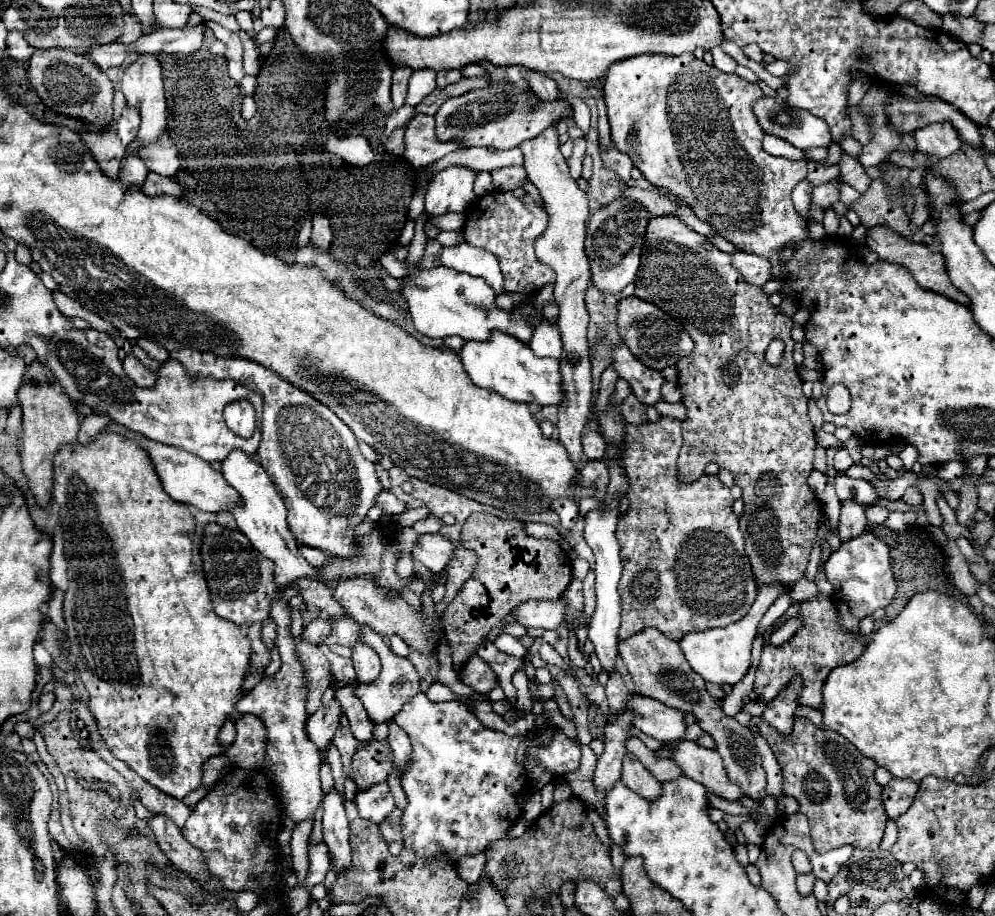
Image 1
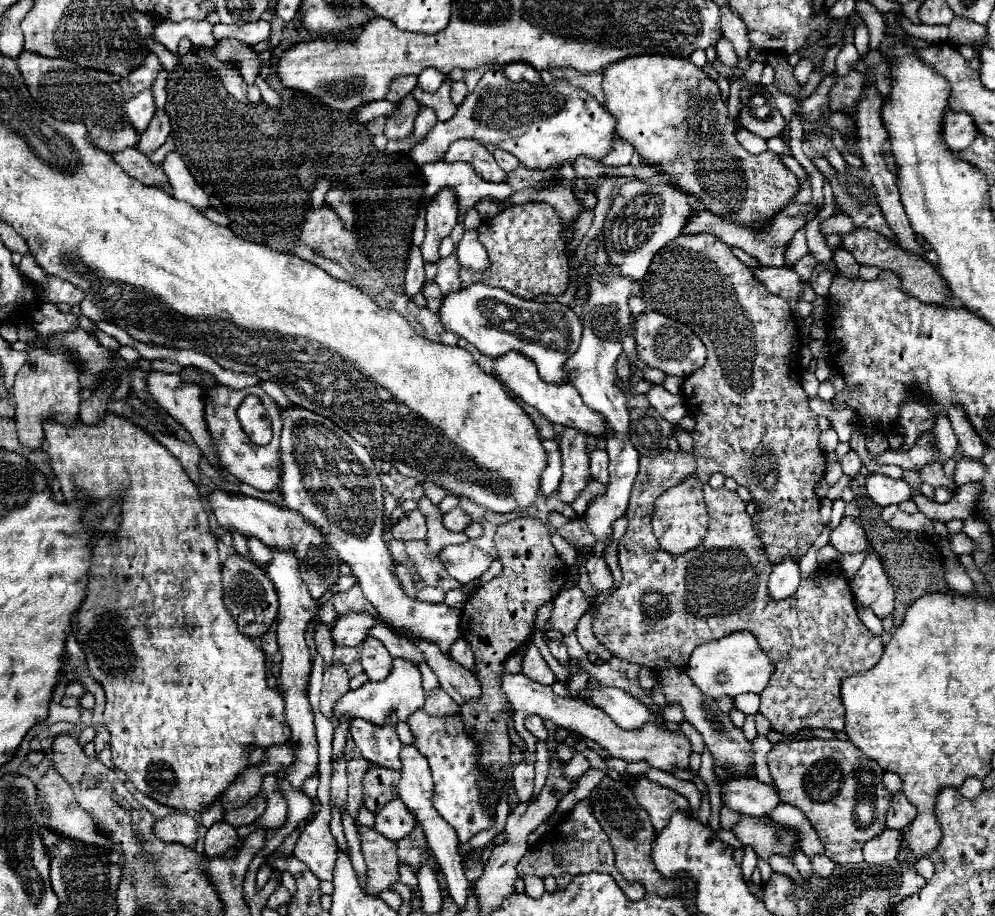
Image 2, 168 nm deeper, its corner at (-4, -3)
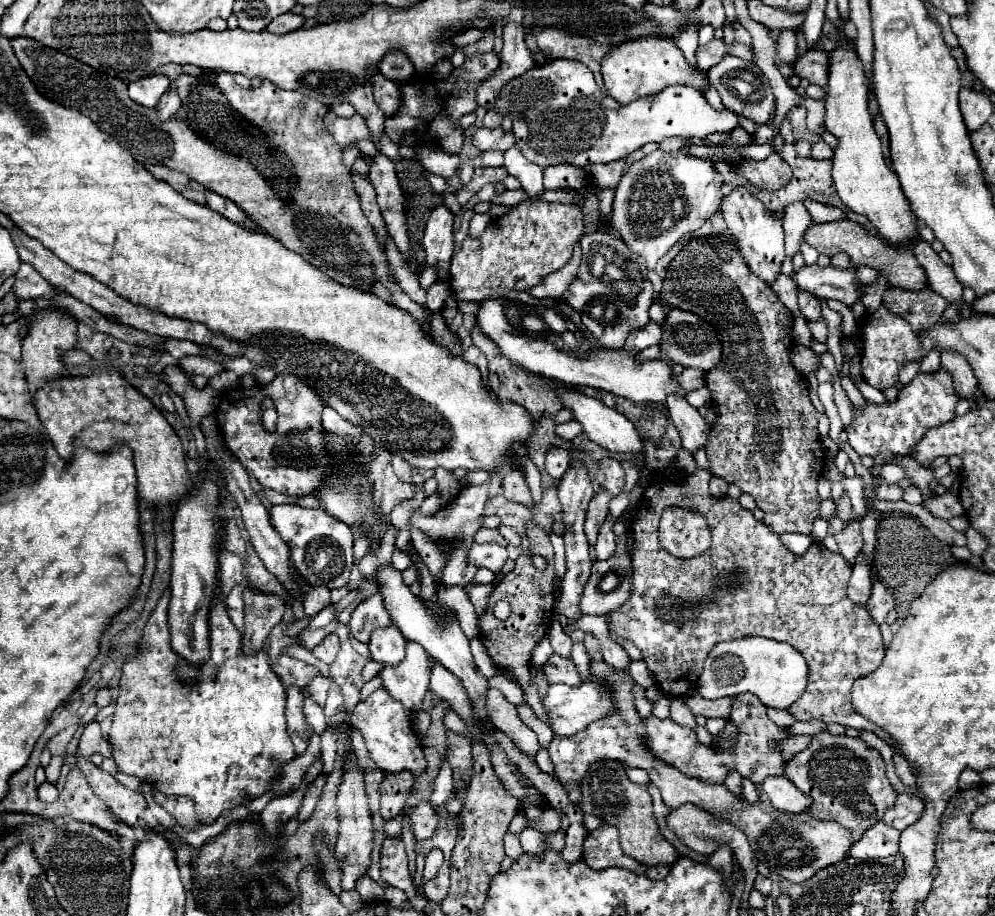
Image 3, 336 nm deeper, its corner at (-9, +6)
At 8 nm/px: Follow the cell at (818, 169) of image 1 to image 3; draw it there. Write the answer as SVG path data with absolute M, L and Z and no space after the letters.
M794 202L784 210L784 234L786 234L786 254L794 256L800 252L800 242L810 226L810 214L802 202Z

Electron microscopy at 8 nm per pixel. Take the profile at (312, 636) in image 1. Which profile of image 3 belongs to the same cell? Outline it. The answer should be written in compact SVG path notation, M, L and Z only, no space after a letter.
M374 594L374 596L366 598L364 602L360 602L358 608L354 610L352 620L350 620L350 630L356 640L360 640L362 644L368 644L370 634L376 628L384 628L388 624L392 624L392 620L384 608L382 594Z

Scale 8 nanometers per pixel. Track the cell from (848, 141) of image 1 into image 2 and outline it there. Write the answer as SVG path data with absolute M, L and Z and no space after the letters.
M847 27L845 29L845 45L843 45L843 49L839 51L839 55L837 55L837 61L835 61L835 65L837 65L837 73L839 75L849 75L849 71L853 71L853 65L859 61L859 51L855 49L855 45L853 45L853 31L851 31L851 27Z

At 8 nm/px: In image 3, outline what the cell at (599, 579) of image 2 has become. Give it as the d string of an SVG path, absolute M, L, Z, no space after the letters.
M606 516L606 520L604 520L604 524L602 524L602 528L600 528L600 534L598 534L598 542L596 542L596 546L594 546L594 550L596 550L596 558L600 558L600 560L606 560L606 558L610 558L610 554L614 552L614 548L616 548L616 538L614 538L614 532L612 532L612 526L614 526L614 516Z

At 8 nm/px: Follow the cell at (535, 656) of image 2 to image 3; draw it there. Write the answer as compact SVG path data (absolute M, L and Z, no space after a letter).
M552 654L544 666L544 674L548 678L550 684L562 682L562 684L570 684L570 686L578 686L582 684L582 678L572 662L572 658L564 658L558 654Z

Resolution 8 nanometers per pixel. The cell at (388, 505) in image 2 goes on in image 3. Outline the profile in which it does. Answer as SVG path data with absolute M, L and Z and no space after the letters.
M395 548L392 555L392 565L398 569L399 571L403 572L407 568L411 567L413 562L409 558L407 552L398 550Z

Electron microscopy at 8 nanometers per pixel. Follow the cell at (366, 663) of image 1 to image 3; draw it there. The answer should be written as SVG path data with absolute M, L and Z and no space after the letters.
M390 624L386 628L378 628L376 632L372 632L372 640L368 646L370 646L372 660L376 660L384 666L386 664L396 666L404 656L406 640L404 640L402 632L398 632L398 626Z

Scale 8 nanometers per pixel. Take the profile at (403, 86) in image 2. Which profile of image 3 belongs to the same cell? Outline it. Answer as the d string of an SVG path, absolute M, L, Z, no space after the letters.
M390 50L386 52L386 56L380 60L378 70L388 78L388 80L398 80L398 82L406 82L412 78L414 74L414 66L410 62L410 58L406 58L404 52L398 50Z

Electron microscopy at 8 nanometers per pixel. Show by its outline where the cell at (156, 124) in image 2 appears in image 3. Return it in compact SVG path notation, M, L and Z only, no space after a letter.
M166 90L158 102L158 114L160 120L168 120L172 118L180 108L180 96L176 94L176 90Z

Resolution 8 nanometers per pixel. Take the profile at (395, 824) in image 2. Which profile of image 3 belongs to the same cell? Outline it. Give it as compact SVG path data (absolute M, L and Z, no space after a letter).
M422 802L414 810L410 810L408 818L410 818L412 830L416 834L416 840L426 840L426 838L434 836L434 832L438 830L438 824L440 824L440 816L438 816L436 808L432 808L428 802Z

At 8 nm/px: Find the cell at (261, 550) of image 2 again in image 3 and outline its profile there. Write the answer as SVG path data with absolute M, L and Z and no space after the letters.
M314 588L304 592L304 612L308 618L314 618L320 610L324 610L326 606L330 606L330 592L326 592L324 588Z

